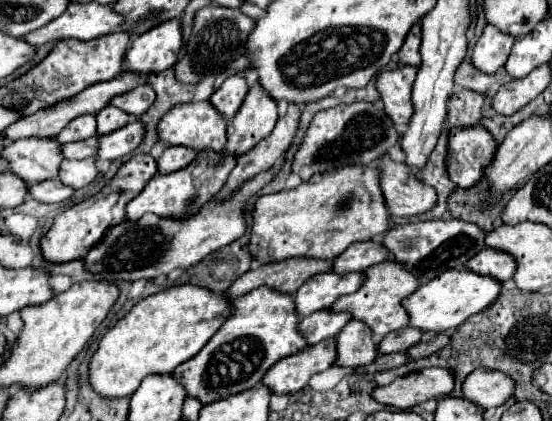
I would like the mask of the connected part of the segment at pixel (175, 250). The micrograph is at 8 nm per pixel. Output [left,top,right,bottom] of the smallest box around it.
[85,165,281,281]

